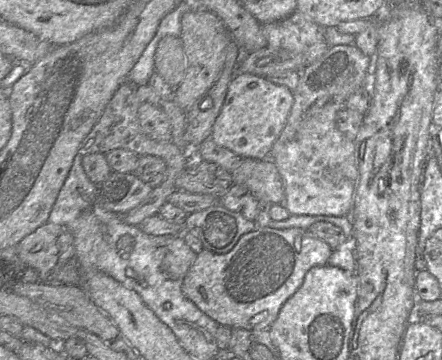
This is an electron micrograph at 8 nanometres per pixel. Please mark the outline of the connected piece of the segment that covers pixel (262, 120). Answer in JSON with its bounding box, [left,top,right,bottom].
[211,73,294,158]

